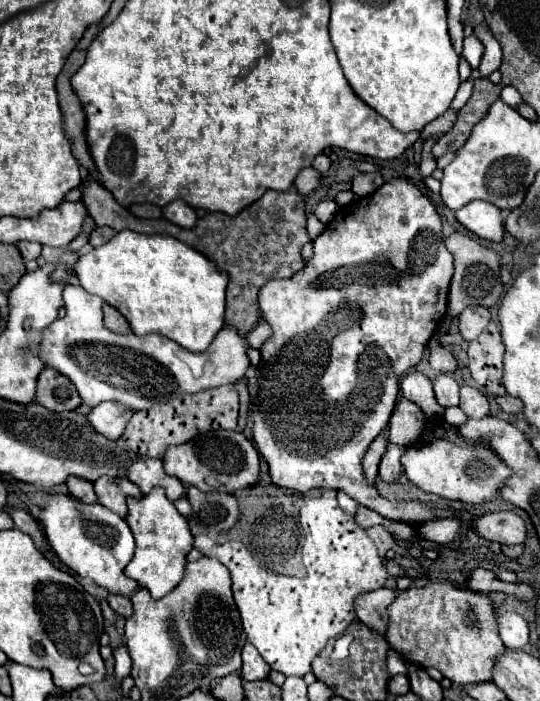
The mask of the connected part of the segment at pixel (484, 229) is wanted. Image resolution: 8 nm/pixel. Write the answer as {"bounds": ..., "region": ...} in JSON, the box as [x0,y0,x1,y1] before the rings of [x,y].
{"bounds":[454,200,504,242],"region":[[[474,200],[460,210],[454,212],[456,220],[468,228],[478,238],[500,242],[504,234],[504,224],[500,220],[500,210],[494,208],[494,204],[488,204],[484,200]]]}

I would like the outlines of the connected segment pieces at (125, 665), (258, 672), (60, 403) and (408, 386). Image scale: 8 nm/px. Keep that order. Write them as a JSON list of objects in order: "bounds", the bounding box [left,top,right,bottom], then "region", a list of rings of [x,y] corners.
[{"bounds":[114,646,132,684],"region":[[[126,646],[118,648],[114,652],[114,658],[116,658],[116,682],[121,684],[123,679],[130,675],[132,668],[132,661],[128,650],[126,650]]]},{"bounds":[242,642,270,680],"region":[[[246,642],[242,648],[242,678],[244,680],[264,680],[268,676],[270,668],[258,654],[258,650]]]},{"bounds":[34,368,80,412],"region":[[[44,368],[38,376],[34,402],[52,412],[64,412],[76,410],[80,406],[80,396],[66,376],[60,376],[52,368]]]},{"bounds":[400,372,444,416],"region":[[[410,372],[400,380],[400,390],[402,390],[402,396],[406,400],[414,402],[416,406],[420,406],[426,416],[444,414],[444,408],[440,408],[440,404],[436,404],[436,398],[432,392],[432,382],[428,376],[424,376],[420,372]]]}]

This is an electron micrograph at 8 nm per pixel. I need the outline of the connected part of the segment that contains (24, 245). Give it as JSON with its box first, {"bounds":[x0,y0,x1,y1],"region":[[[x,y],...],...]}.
{"bounds":[18,242,42,260],"region":[[[18,242],[18,248],[20,248],[24,260],[36,260],[42,250],[42,246],[36,242]]]}

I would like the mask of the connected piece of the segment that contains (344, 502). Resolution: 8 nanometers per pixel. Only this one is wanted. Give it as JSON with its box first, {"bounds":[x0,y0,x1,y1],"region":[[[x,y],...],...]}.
{"bounds":[338,492,360,518],"region":[[[338,492],[338,504],[340,504],[340,508],[342,508],[344,512],[348,512],[352,518],[356,516],[356,510],[358,510],[358,506],[360,506],[354,498],[346,496],[344,492]]]}

